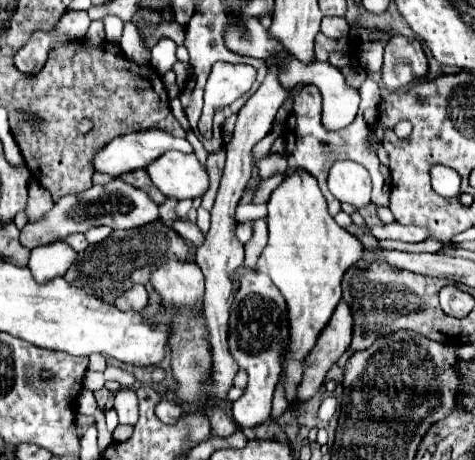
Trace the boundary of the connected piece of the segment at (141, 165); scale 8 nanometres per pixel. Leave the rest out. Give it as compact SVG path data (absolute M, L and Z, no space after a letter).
M141 131L141 133L129 133L129 135L121 135L117 139L113 139L109 145L105 145L93 165L95 165L95 171L99 173L107 173L111 177L119 177L123 173L129 173L133 169L145 169L149 163L153 163L153 159L161 157L165 151L181 151L181 153L193 153L193 147L189 145L187 139L177 139L165 131Z

